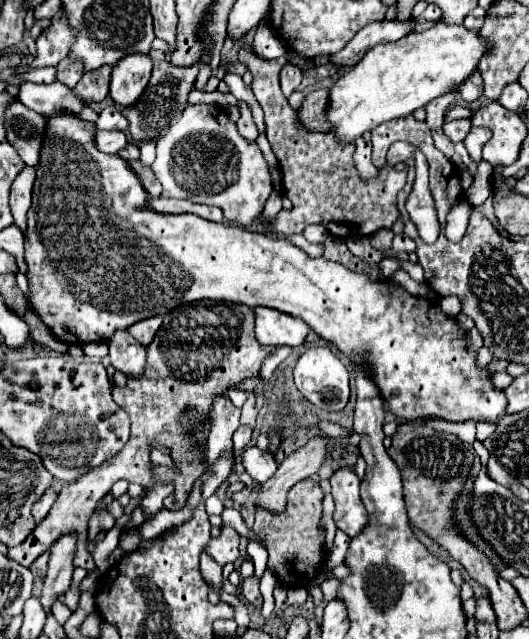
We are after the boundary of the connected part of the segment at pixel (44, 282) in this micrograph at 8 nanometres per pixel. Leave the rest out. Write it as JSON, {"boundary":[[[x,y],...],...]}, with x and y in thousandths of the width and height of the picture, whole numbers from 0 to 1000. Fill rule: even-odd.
{"boundary":[[[104,177],[104,183],[85,183],[89,186],[89,202],[85,202],[85,218],[78,227],[78,243],[74,243],[74,258],[70,258],[70,280],[62,290],[62,318],[59,327],[51,330],[51,358],[47,358],[47,412],[51,412],[51,440],[55,440],[55,459],[47,459],[47,474],[66,493],[96,515],[96,521],[112,531],[123,534],[130,527],[130,537],[138,540],[157,540],[172,534],[202,534],[217,515],[240,515],[255,502],[308,493],[319,484],[357,474],[357,471],[380,471],[380,468],[403,468],[403,471],[440,471],[440,474],[459,474],[467,480],[516,480],[535,490],[569,496],[603,527],[633,537],[664,565],[694,565],[705,574],[705,590],[716,599],[720,618],[732,628],[735,640],[766,656],[766,659],[788,659],[803,653],[837,653],[845,659],[940,659],[947,649],[955,649],[955,618],[951,612],[936,609],[921,590],[921,577],[902,577],[898,574],[898,552],[887,552],[879,546],[879,521],[864,515],[864,505],[841,493],[826,474],[815,474],[811,468],[800,465],[781,465],[743,440],[701,440],[694,430],[667,427],[645,412],[618,408],[611,402],[588,405],[580,402],[577,393],[565,387],[550,383],[539,374],[524,374],[512,368],[493,368],[493,365],[474,365],[456,355],[433,355],[425,349],[403,349],[369,336],[304,336],[293,333],[289,327],[270,327],[278,321],[282,305],[270,296],[270,286],[263,283],[259,271],[248,264],[244,252],[236,252],[225,243],[202,243],[187,233],[180,233],[180,196],[168,189],[149,186],[142,177]]]}

